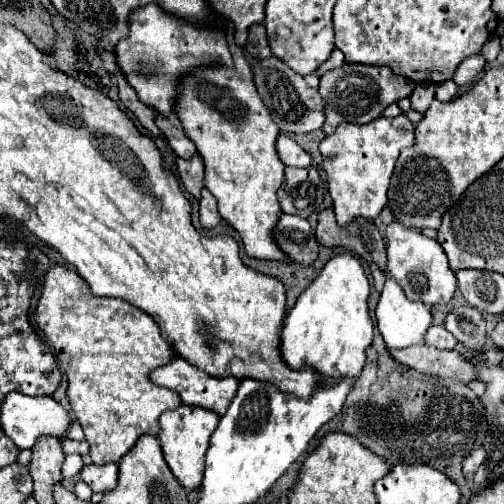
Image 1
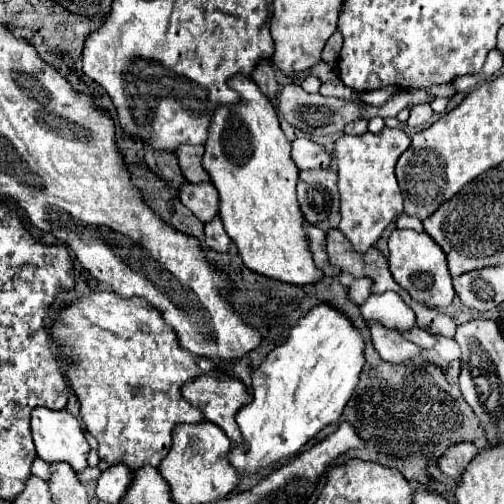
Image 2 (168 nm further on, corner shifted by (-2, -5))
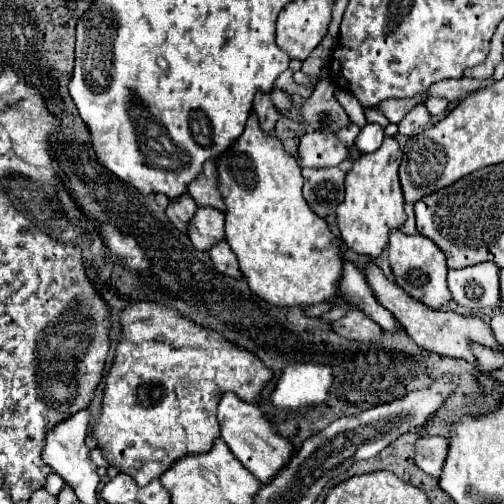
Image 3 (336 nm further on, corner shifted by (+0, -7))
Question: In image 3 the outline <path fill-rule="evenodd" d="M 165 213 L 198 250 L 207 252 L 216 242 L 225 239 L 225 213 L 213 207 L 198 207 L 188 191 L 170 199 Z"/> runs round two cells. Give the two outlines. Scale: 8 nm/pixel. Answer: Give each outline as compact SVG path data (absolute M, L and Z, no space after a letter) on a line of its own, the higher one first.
M187 191L178 198L170 199L165 213L168 219L172 221L172 224L174 224L178 230L186 234L187 224L191 216L194 216L197 208L199 207Z
M199 207L194 216L191 216L187 224L186 235L194 245L194 248L207 252L212 245L225 239L225 213L213 207Z

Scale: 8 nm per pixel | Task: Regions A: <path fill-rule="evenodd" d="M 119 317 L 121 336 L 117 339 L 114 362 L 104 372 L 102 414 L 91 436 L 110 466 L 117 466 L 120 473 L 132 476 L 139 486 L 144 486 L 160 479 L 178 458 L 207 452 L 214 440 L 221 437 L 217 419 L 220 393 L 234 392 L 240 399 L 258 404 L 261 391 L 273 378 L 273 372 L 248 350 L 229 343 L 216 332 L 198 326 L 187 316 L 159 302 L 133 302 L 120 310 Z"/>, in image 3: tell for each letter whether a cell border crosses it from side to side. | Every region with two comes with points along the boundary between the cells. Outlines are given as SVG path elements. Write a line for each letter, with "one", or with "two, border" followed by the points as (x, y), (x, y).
A: one

